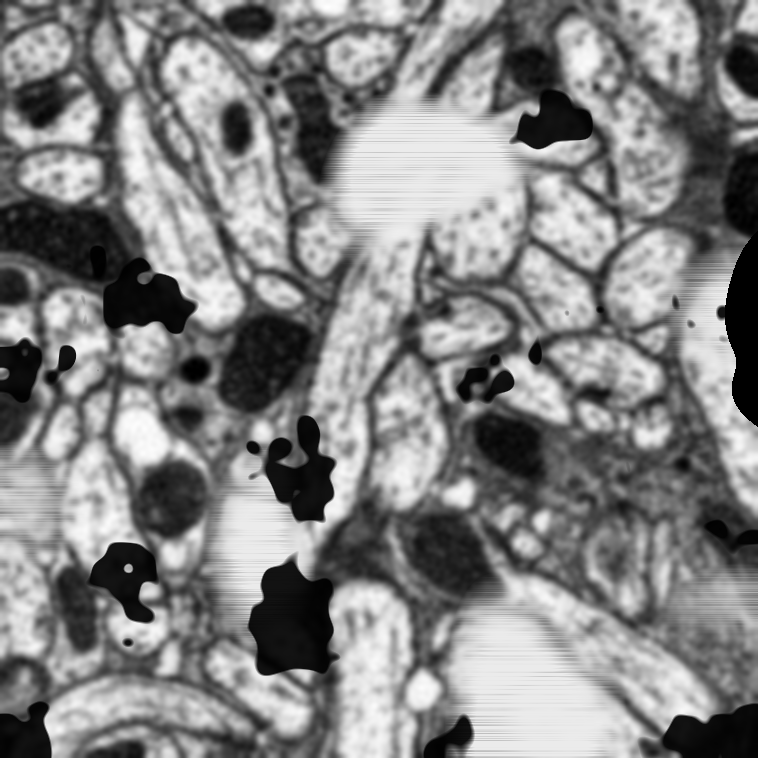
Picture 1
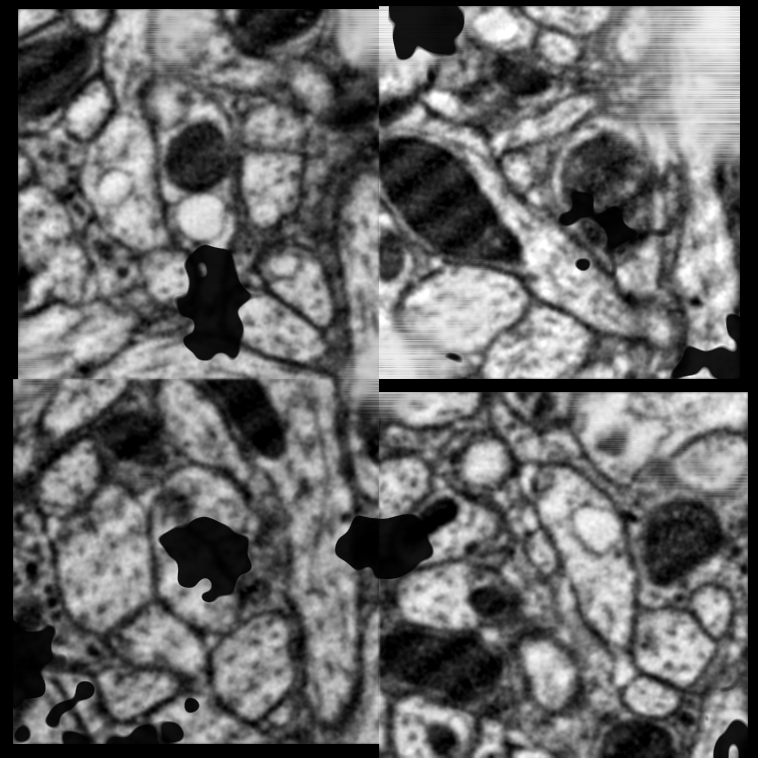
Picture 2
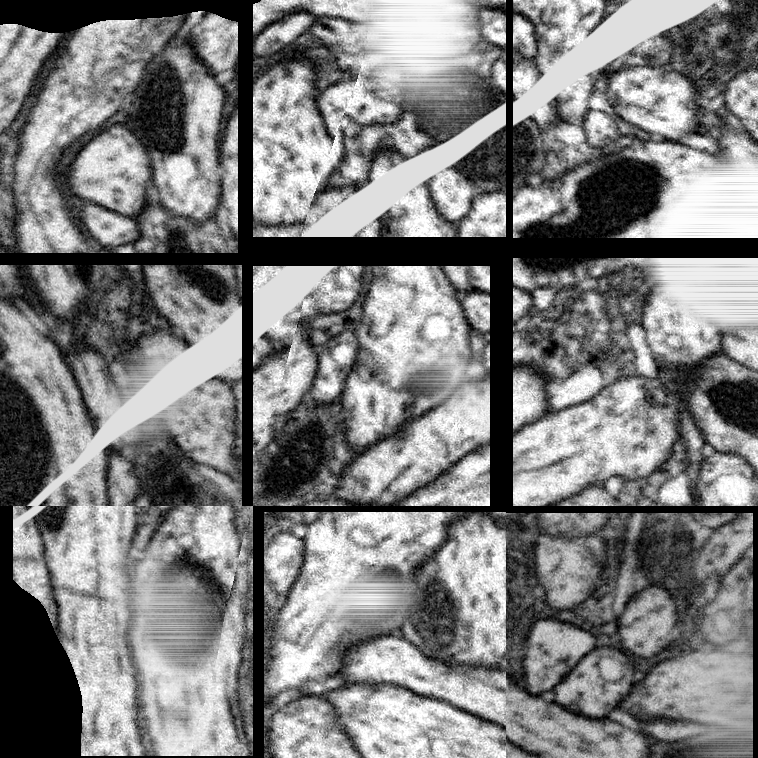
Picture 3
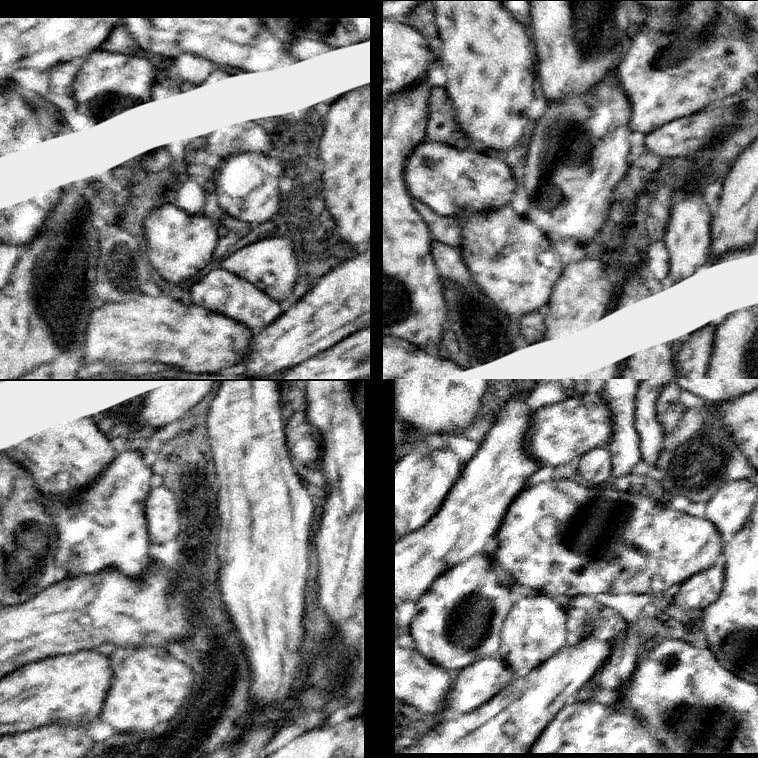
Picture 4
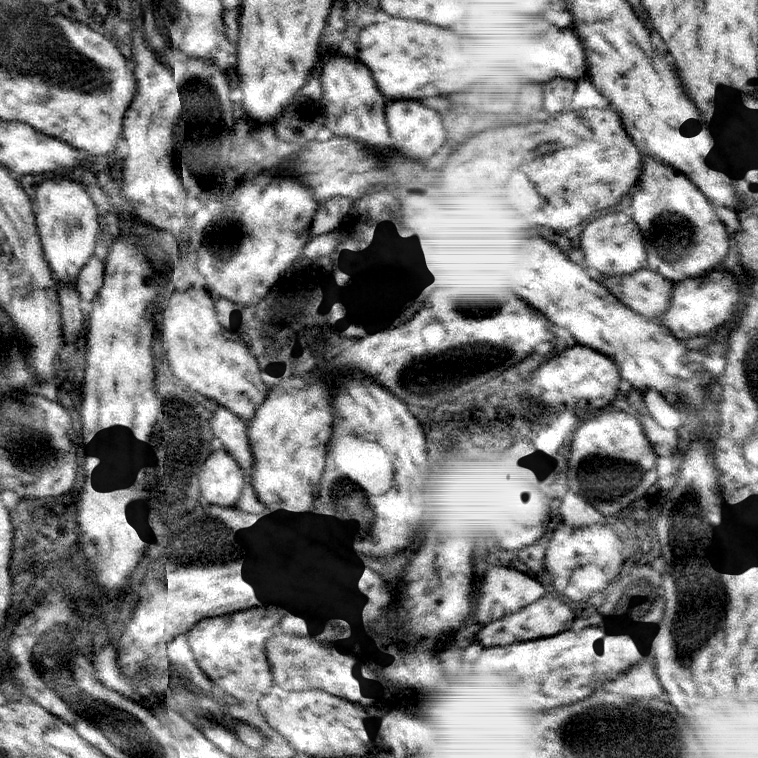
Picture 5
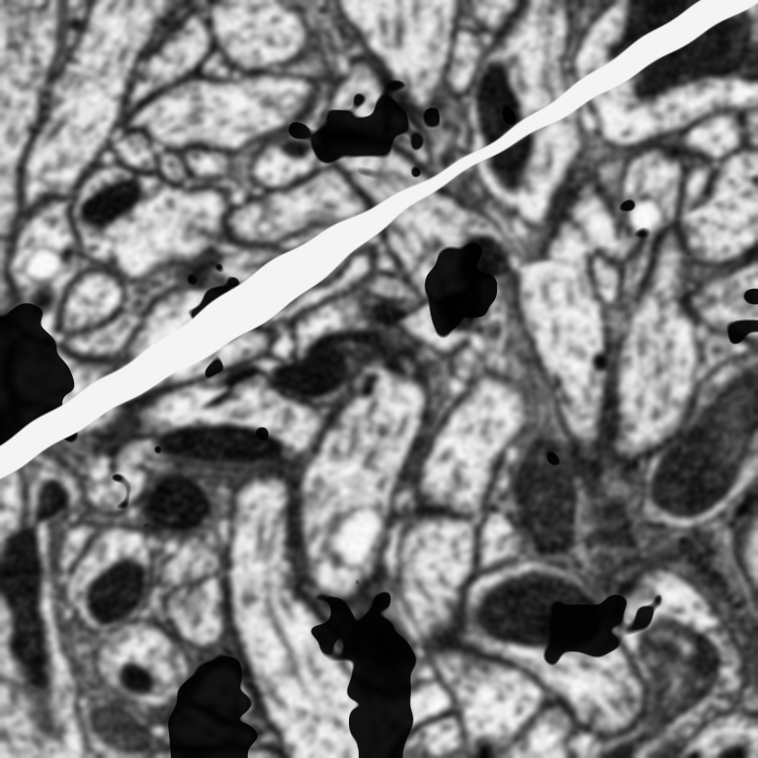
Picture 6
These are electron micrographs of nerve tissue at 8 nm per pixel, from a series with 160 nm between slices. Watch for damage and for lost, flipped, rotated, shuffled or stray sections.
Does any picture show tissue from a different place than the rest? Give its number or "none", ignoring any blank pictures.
none

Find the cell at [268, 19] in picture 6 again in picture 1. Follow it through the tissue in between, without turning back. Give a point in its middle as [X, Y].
[356, 57]

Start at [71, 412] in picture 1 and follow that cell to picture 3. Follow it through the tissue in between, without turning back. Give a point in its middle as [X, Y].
[728, 491]

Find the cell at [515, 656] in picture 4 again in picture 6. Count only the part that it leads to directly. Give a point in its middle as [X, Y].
[94, 296]

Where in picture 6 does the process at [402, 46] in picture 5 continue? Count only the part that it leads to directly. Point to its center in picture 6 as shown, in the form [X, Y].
[218, 116]

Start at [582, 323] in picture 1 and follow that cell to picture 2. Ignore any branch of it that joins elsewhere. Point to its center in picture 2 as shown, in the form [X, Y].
[154, 639]

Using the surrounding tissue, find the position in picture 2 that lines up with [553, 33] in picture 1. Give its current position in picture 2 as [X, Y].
[176, 412]

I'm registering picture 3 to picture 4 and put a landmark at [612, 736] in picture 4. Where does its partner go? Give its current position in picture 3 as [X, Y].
[598, 425]

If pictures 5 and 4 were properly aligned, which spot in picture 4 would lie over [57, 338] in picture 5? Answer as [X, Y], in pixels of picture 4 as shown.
[713, 347]

